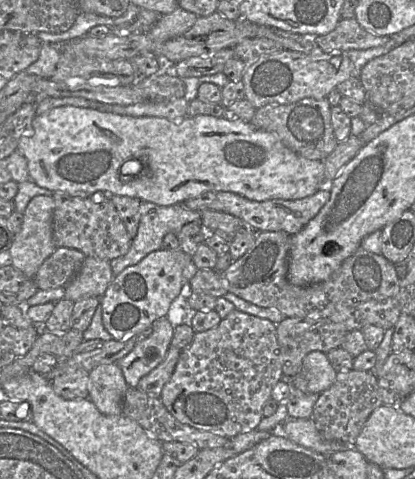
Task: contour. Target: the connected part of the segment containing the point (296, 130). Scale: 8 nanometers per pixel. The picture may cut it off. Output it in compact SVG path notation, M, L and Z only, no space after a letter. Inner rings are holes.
M304 98L291 104L268 104L256 110L251 123L275 134L298 155L310 160L324 160L338 144L331 121L331 105L327 98Z

